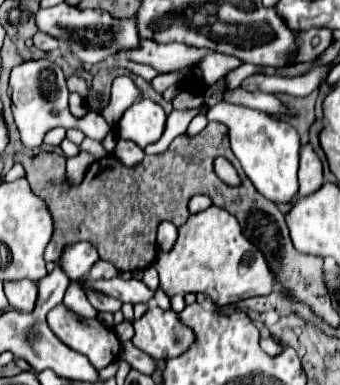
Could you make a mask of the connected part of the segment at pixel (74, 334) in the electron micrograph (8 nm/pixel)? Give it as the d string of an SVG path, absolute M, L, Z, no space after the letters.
M57 304L47 314L47 324L63 344L87 356L95 368L105 368L119 358L119 338L113 328L101 324L97 318L81 318L63 304Z

